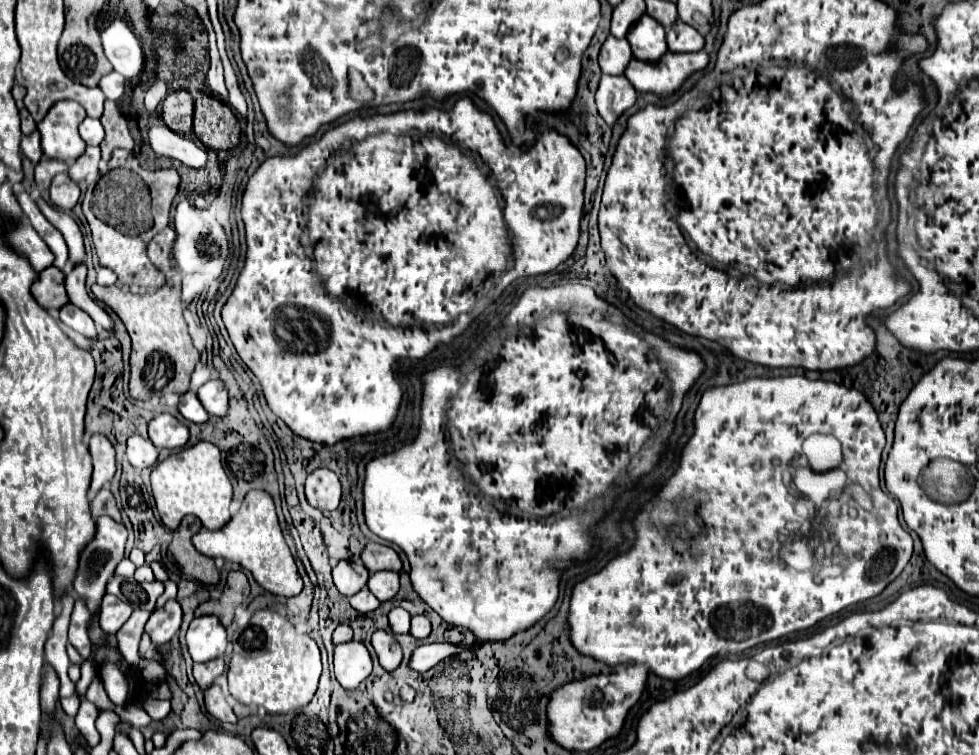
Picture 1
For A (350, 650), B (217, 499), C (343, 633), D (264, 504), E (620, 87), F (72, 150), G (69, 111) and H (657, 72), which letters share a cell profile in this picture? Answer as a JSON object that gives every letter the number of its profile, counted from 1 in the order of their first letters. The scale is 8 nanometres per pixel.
{"A":1,"B":2,"C":3,"D":4,"E":5,"F":6,"G":6,"H":7}

